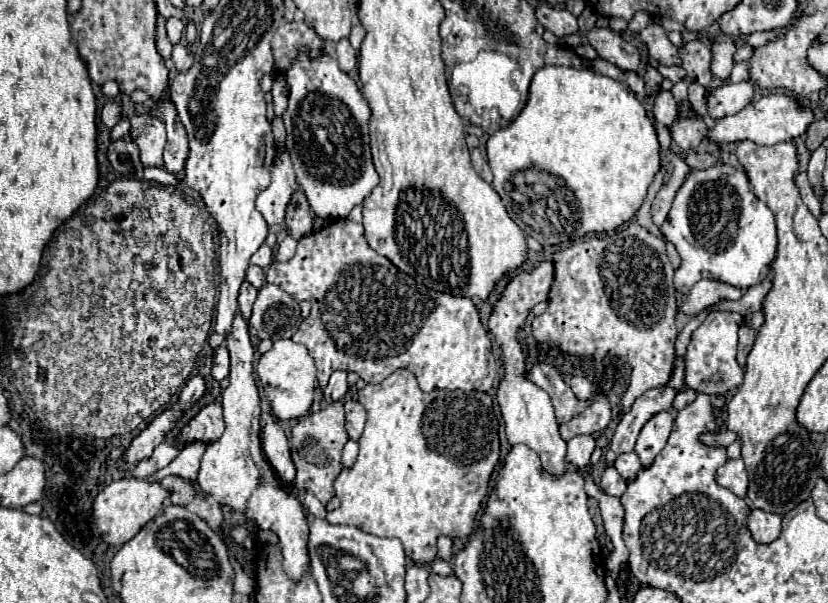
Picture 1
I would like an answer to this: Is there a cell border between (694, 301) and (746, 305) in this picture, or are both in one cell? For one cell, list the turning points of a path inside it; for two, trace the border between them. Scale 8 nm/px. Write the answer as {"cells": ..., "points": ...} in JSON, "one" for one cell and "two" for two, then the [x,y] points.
{"cells":"two","points":[[707,309],[708,307],[711,307],[713,304],[718,304],[721,300],[740,300],[743,297],[744,291]]}

